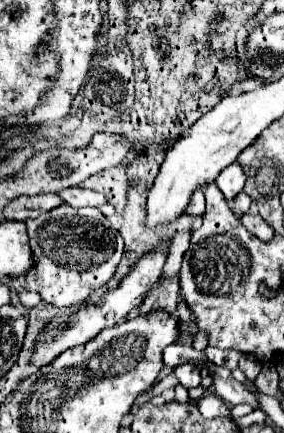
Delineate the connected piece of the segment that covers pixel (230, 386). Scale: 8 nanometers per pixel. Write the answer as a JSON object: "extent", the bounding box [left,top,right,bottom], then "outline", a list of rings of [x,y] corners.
{"extent":[209,363,255,407],"outline":[[[209,363],[209,371],[213,375],[213,387],[215,387],[215,393],[227,401],[229,405],[237,405],[237,403],[249,403],[255,407],[255,397],[249,393],[249,391],[243,391],[243,387],[233,379],[231,371],[229,369],[223,369],[223,367],[213,367]]]}

